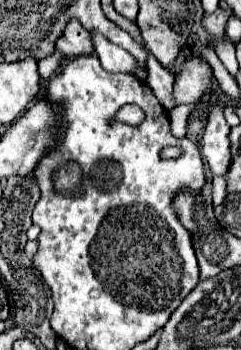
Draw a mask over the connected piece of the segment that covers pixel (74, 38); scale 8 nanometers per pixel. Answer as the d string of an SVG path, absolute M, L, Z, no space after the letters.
M71 20L63 36L57 40L57 50L67 58L77 58L95 52L95 46L91 34L77 20Z

